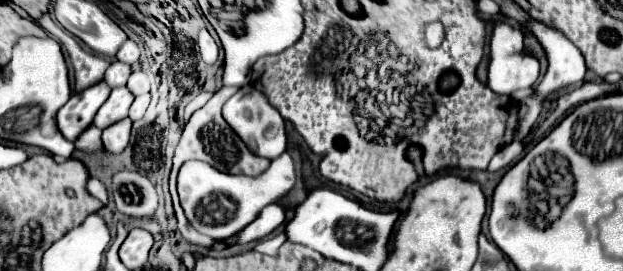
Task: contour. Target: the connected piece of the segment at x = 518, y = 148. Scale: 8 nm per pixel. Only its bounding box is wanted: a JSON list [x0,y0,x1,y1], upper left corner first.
[487,139,523,171]

